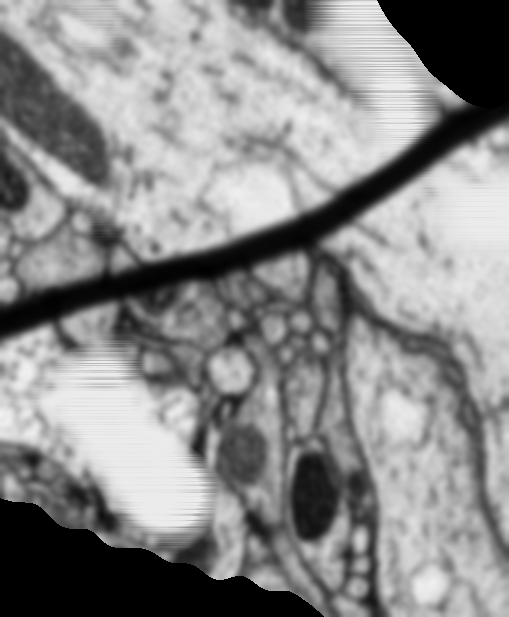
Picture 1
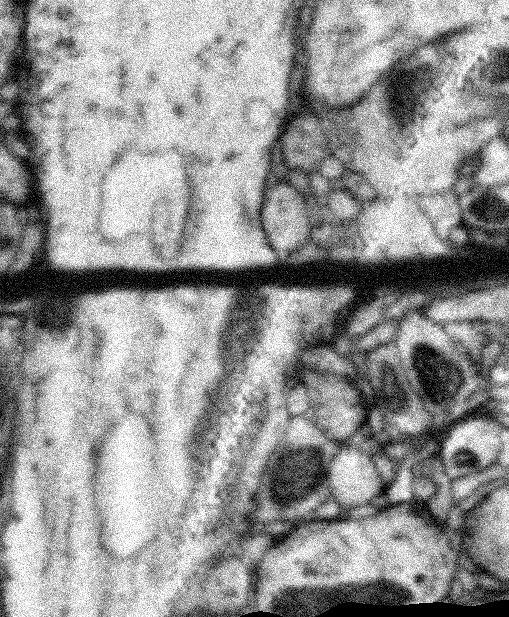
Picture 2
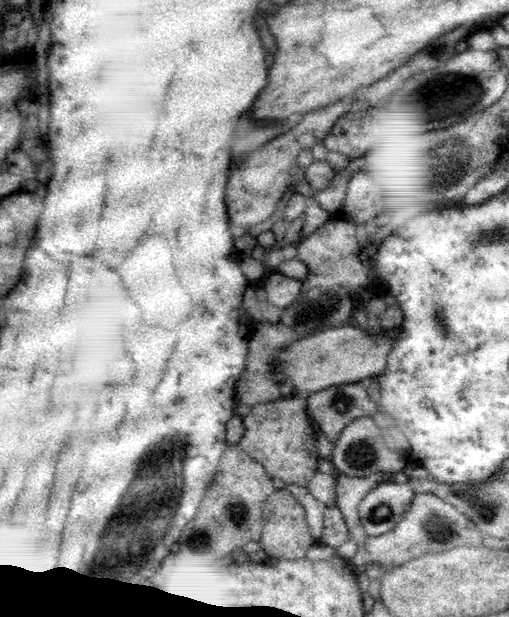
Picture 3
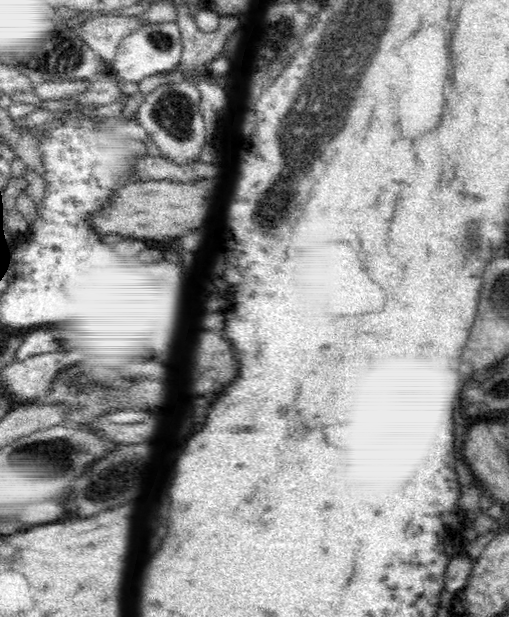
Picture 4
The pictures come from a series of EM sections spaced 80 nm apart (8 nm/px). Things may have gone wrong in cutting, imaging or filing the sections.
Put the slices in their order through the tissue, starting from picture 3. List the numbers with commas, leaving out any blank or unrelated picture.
3, 1, 4, 2

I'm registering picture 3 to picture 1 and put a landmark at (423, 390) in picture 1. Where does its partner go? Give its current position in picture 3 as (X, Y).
(320, 19)

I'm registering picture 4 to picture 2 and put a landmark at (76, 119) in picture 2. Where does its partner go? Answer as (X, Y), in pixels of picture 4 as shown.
(411, 497)

